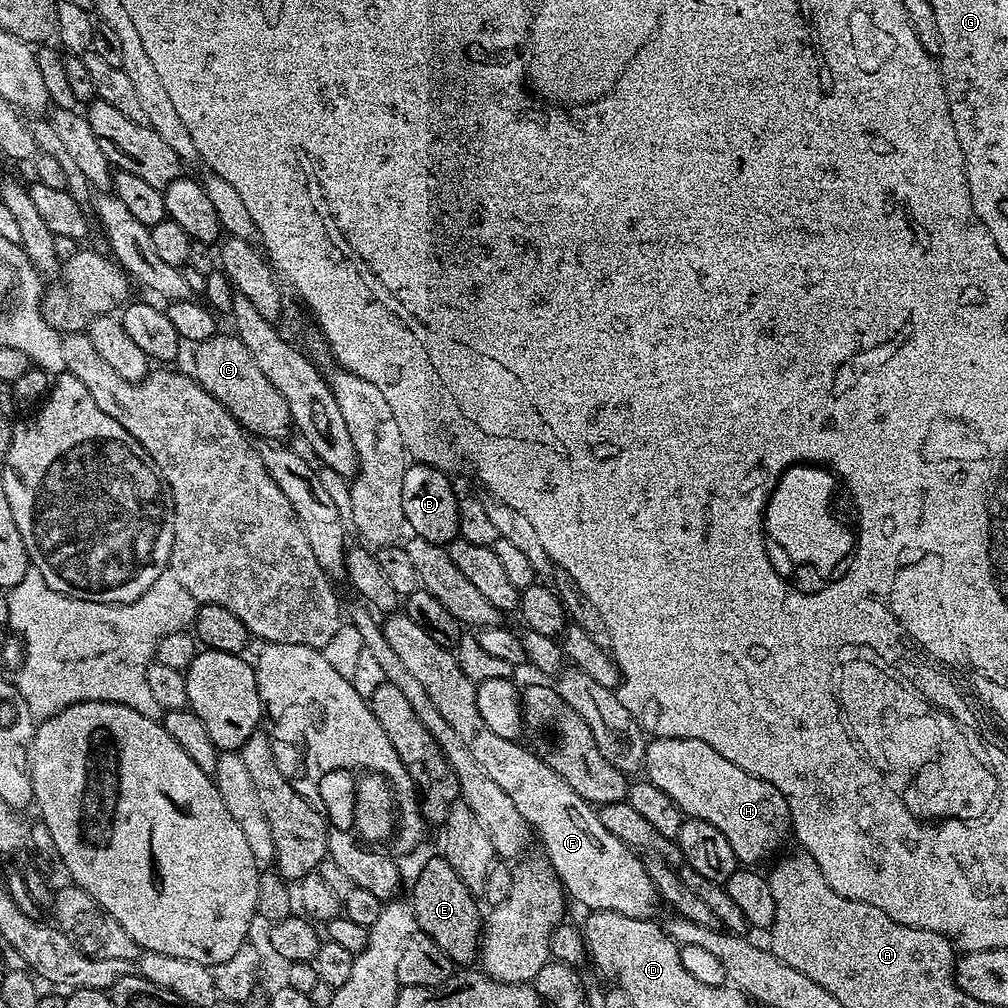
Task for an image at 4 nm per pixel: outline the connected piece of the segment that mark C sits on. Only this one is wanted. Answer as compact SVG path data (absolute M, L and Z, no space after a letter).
M217 334L195 345L192 351L191 375L208 395L223 406L240 423L245 432L266 442L282 442L292 432L292 414L279 390L254 362L250 350L235 334Z

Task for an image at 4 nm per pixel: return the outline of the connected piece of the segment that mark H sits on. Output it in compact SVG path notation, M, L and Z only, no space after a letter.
M666 738L653 739L652 745L642 752L642 768L647 779L658 788L663 796L667 796L685 817L693 820L710 822L726 836L730 842L730 850L736 855L737 861L744 866L756 866L759 860L764 860L780 844L784 836L784 828L789 827L788 807L784 796L770 782L752 776L742 766L734 766L730 758L722 758L714 746L706 746L706 742L694 738Z

